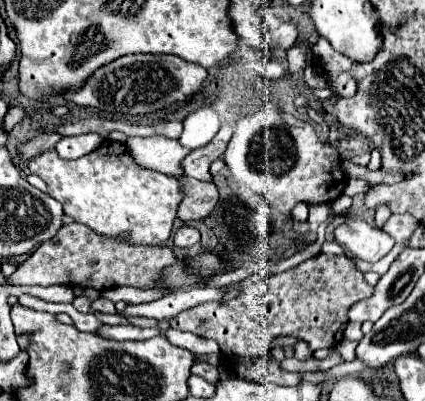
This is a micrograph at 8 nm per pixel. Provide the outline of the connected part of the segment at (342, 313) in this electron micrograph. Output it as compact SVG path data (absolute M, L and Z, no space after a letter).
M319 253L317 257L271 277L261 277L255 281L251 287L245 287L241 295L229 299L229 301L211 301L211 303L201 303L191 309L185 309L177 313L175 317L169 319L171 327L195 333L205 339L215 339L221 347L221 353L225 359L231 355L235 359L253 359L255 363L249 365L247 369L241 369L241 377L247 381L257 381L257 383L275 383L275 385L297 385L301 379L301 373L287 373L279 367L279 363L271 357L271 347L275 337L279 335L293 335L297 339L303 339L309 343L313 351L321 347L333 347L335 343L341 341L345 325L347 325L347 311L355 301L371 297L373 287L363 279L363 273L355 269L355 265L343 257L343 255L329 255L329 253Z

